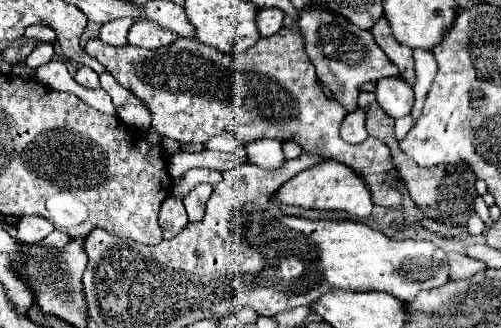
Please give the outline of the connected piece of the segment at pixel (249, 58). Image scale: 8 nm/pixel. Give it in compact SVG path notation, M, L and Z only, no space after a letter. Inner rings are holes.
M293 25L291 29L283 27L277 35L261 37L241 55L219 53L197 39L177 39L155 51L131 45L113 47L91 39L85 51L125 89L147 103L153 113L151 127L169 139L205 145L217 133L231 131L241 133L241 141L245 143L263 137L295 141L309 149L319 149L327 159L341 161L369 175L367 185L373 201L383 207L399 207L401 193L381 181L385 173L397 175L387 145L373 137L356 145L347 145L341 139L339 125L347 111L325 95L301 41L303 37Z

